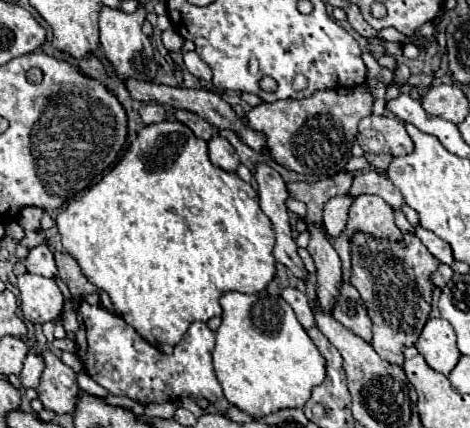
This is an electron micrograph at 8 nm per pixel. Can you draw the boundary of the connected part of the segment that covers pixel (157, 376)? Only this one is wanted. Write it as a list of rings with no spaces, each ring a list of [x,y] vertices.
[[[82,301],[78,307],[80,329],[76,333],[76,355],[84,365],[84,371],[106,391],[120,397],[130,397],[140,405],[180,401],[182,397],[190,399],[208,399],[210,403],[220,401],[222,389],[212,369],[212,349],[214,349],[214,331],[206,323],[194,321],[184,339],[174,347],[172,355],[162,353],[152,347],[146,339],[136,333],[122,317],[106,313],[102,307],[92,307]]]

